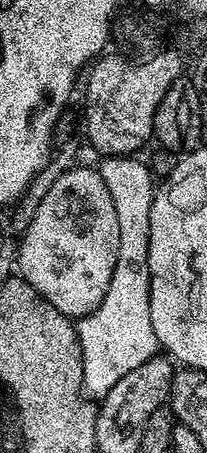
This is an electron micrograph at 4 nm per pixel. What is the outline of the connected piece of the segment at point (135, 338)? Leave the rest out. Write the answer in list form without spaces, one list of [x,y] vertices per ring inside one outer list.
[[[115,154],[100,159],[99,169],[111,201],[115,203],[115,221],[119,224],[119,248],[115,260],[115,272],[103,301],[89,314],[76,319],[77,338],[81,341],[83,356],[83,380],[81,385],[90,399],[100,400],[107,396],[127,372],[151,360],[159,354],[155,328],[151,328],[151,304],[149,303],[149,213],[155,193],[155,178],[150,167],[140,162],[140,157]]]

